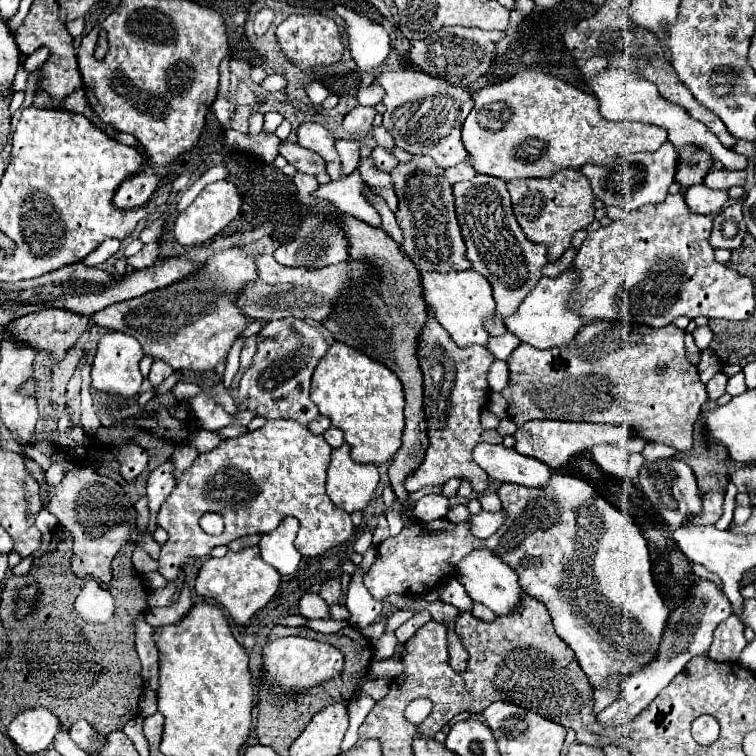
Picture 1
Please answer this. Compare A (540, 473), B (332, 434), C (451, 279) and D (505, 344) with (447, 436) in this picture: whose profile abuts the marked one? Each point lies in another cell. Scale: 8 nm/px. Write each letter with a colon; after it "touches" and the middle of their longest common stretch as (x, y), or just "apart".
A: touches (476, 461)
B: apart
C: touches (450, 334)
D: touches (490, 352)

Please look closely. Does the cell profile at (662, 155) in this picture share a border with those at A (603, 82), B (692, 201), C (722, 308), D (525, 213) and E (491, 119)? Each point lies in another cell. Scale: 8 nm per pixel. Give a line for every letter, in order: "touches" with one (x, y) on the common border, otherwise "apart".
A: touches (672, 144)
B: apart
C: touches (648, 204)
D: touches (589, 183)
E: touches (624, 158)

